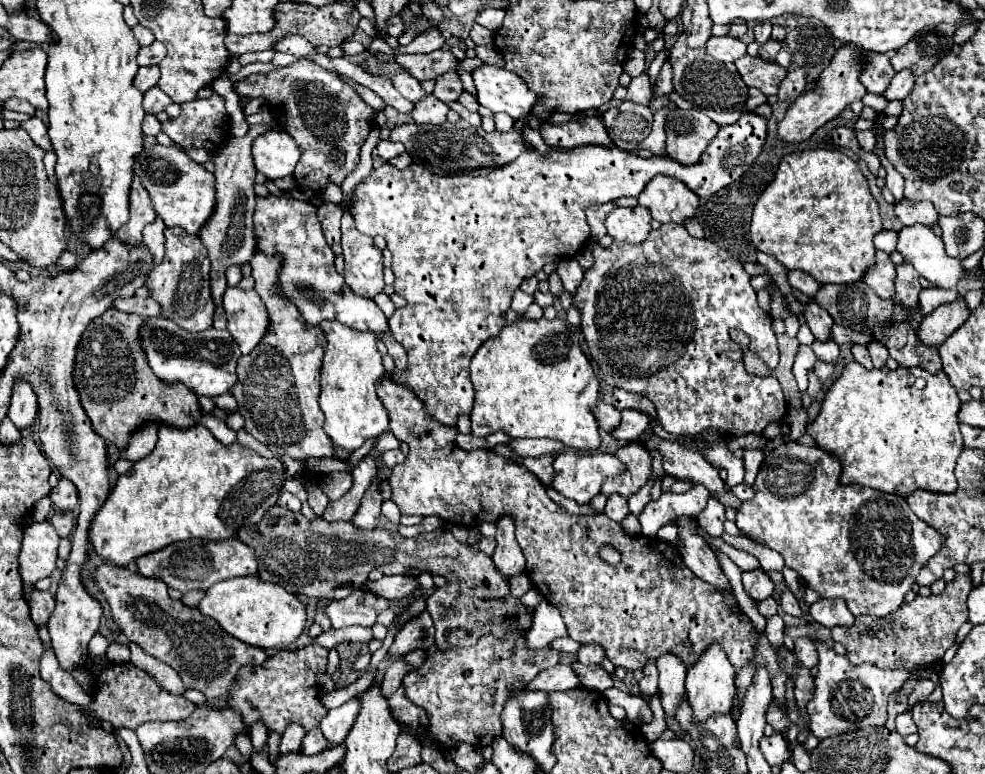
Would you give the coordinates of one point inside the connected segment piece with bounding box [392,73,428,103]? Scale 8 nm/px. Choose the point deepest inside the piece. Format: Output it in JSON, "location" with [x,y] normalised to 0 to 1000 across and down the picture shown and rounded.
{"location":[411,110]}

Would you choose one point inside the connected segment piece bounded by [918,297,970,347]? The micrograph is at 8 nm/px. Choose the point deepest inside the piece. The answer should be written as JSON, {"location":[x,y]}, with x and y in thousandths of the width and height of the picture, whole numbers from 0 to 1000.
{"location":[949,422]}

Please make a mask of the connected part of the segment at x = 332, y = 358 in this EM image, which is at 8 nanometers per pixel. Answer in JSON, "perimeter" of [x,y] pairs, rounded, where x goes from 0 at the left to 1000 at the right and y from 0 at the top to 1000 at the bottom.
{"perimeter":[[[327,415],[323,420],[331,433],[329,464],[327,464],[327,508],[325,526],[331,536],[329,557],[339,575],[361,583],[376,565],[384,565],[394,554],[394,531],[382,510],[382,497],[392,482],[388,474],[388,459],[382,451],[382,433],[378,428],[361,428],[343,415]]]}

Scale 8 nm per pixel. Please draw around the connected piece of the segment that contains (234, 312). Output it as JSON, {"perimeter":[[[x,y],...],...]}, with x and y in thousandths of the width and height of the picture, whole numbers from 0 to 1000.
{"perimeter":[[[231,371],[225,386],[225,397],[231,410],[231,428],[242,443],[246,459],[252,459],[270,430],[272,404],[262,389],[258,373],[246,376],[242,371]]]}

